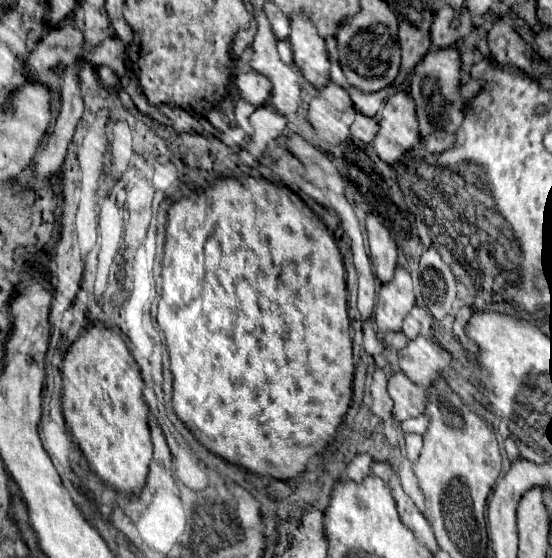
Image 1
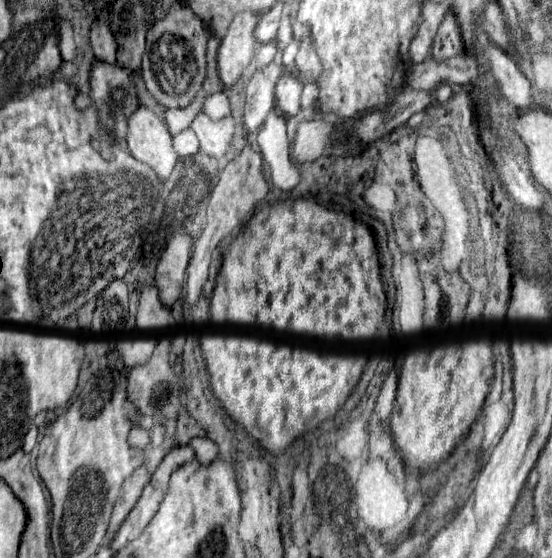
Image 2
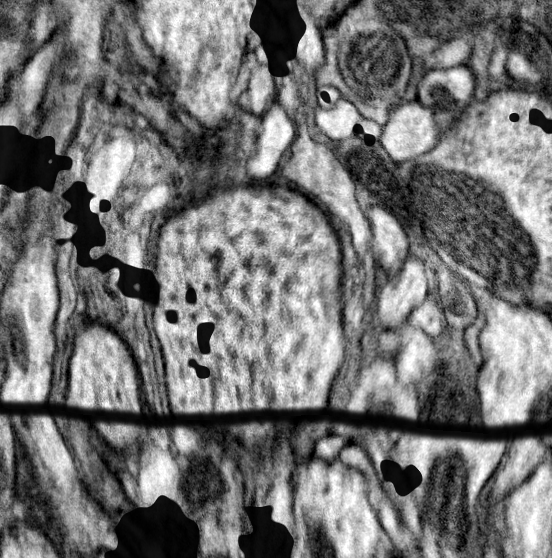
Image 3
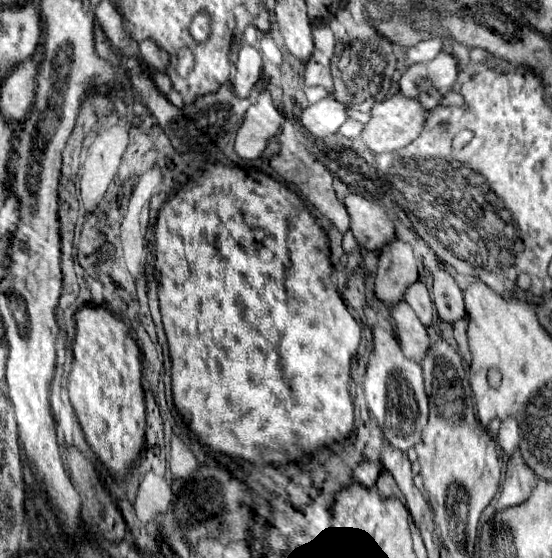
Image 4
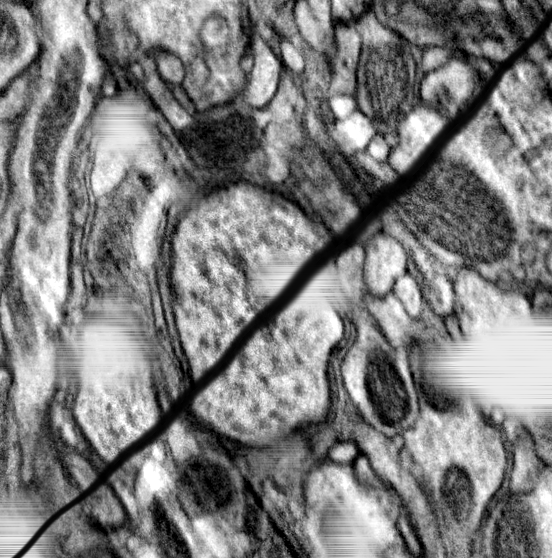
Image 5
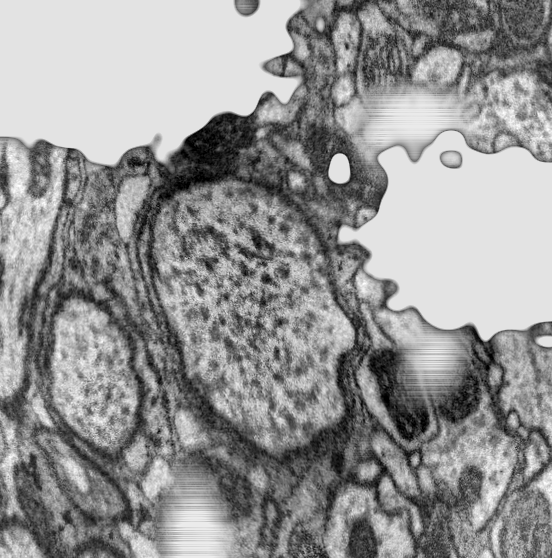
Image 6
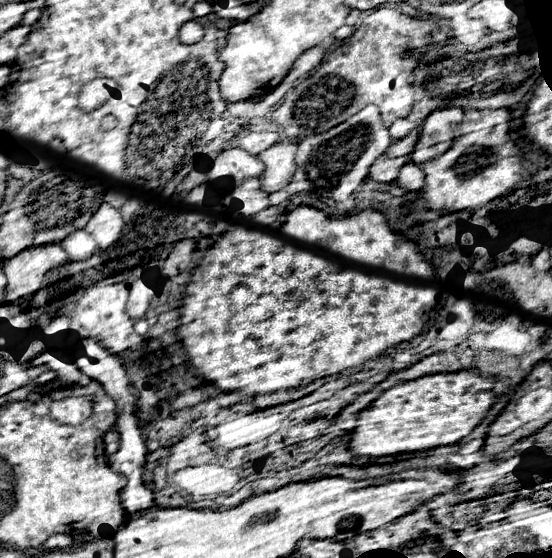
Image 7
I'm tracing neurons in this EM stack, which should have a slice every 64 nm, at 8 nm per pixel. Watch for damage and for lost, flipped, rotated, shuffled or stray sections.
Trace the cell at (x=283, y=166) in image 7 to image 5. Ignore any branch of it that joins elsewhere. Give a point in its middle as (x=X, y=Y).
(x=391, y=321)

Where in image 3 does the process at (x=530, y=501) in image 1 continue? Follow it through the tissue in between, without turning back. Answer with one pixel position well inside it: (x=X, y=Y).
(x=525, y=522)

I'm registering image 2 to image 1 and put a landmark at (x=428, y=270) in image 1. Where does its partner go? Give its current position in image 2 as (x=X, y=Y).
(x=122, y=292)

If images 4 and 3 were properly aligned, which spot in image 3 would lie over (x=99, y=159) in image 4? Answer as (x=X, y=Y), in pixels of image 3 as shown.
(x=103, y=167)

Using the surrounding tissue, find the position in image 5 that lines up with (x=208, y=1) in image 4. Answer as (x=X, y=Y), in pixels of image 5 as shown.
(x=219, y=6)

